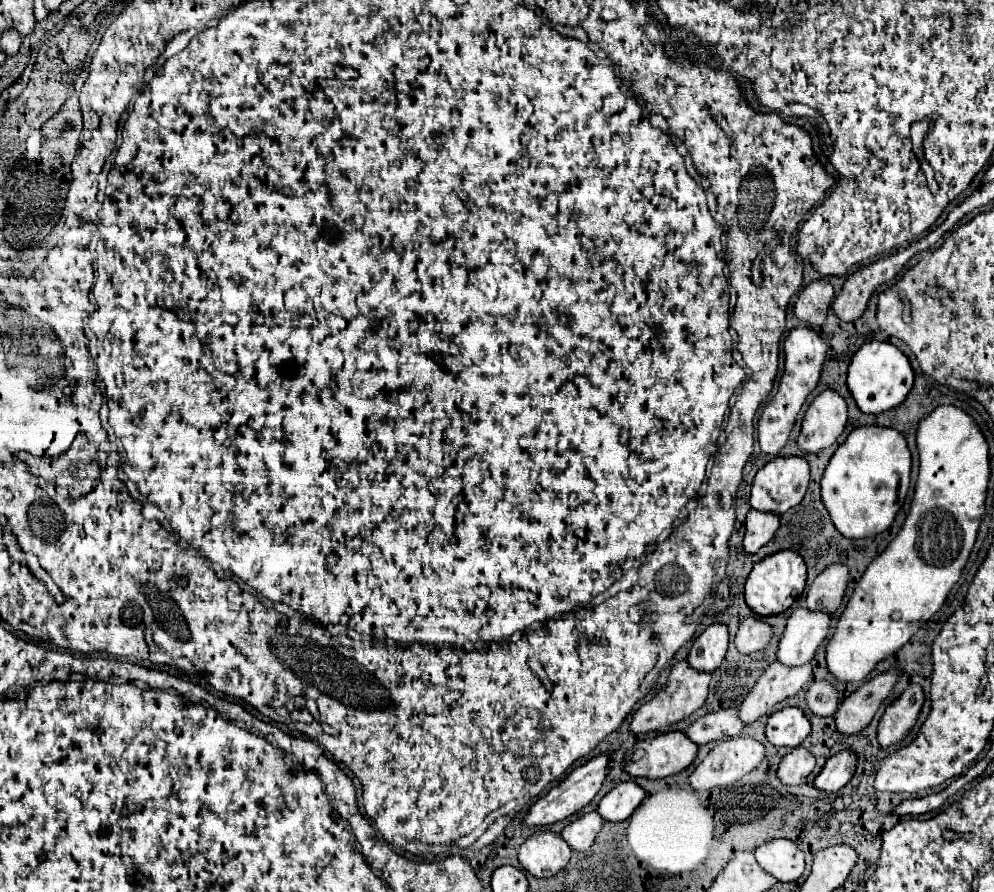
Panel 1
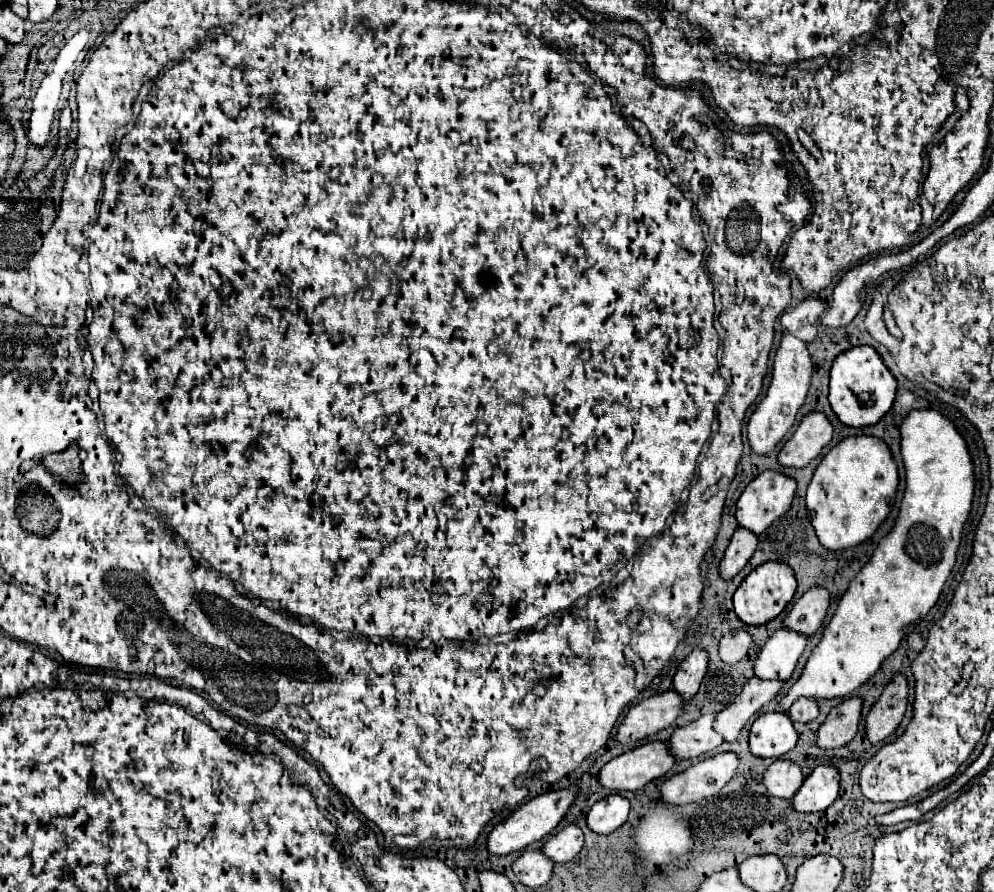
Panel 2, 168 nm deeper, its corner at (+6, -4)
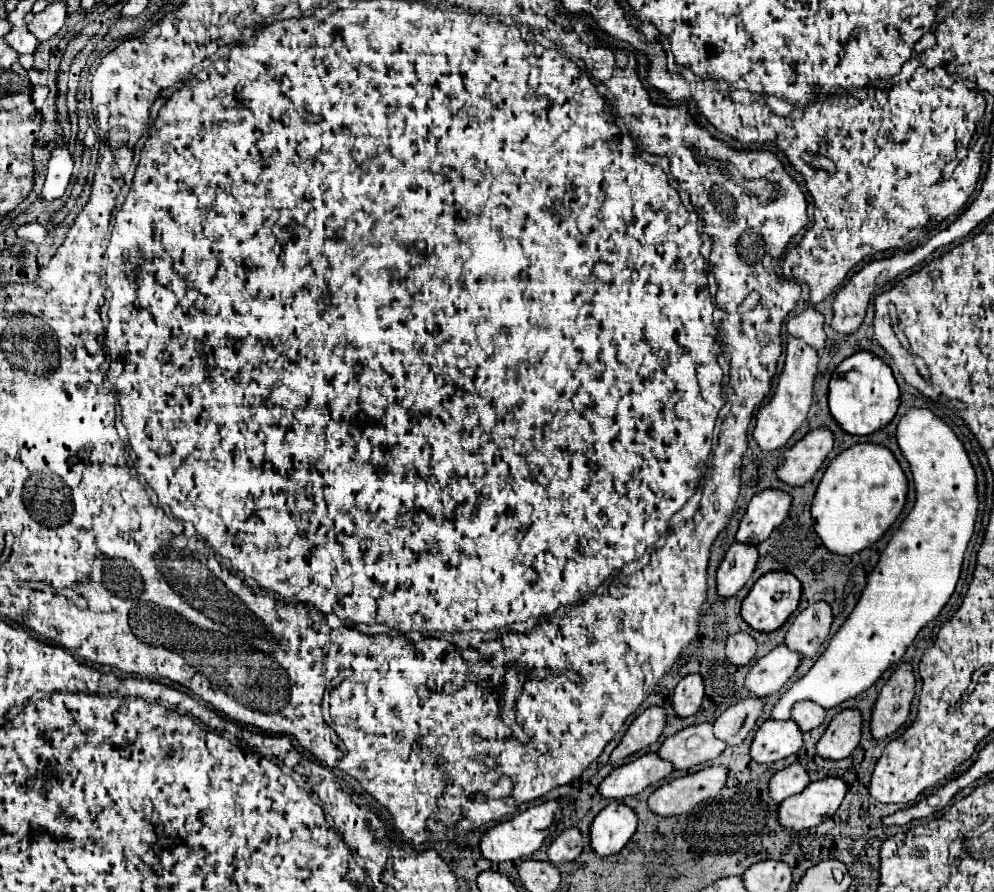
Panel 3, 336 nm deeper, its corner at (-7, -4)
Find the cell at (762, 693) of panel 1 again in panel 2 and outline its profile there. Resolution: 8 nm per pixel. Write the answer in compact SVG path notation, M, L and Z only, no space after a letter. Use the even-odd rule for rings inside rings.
M751 678L745 686L743 692L737 696L737 700L727 706L725 710L715 714L713 730L721 734L727 742L733 742L741 728L765 706L769 704L777 692L781 690L783 682L769 682L769 680L755 680Z

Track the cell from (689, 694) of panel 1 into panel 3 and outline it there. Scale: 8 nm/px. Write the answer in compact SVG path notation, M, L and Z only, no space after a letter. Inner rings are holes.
M650 706L644 710L626 730L622 742L610 754L612 764L620 764L626 756L652 746L666 726L666 710L662 706Z

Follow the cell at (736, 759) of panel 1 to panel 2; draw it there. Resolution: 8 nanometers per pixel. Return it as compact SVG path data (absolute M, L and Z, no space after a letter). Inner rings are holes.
M733 752L713 754L687 770L667 778L659 788L659 796L665 804L681 806L689 802L699 802L717 794L735 774L737 756Z

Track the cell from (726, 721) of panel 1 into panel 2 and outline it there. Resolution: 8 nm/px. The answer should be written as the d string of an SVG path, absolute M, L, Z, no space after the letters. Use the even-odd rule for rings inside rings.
M707 714L683 728L677 728L667 740L671 756L675 756L677 760L693 760L721 746L723 738L711 728L711 722L713 714Z

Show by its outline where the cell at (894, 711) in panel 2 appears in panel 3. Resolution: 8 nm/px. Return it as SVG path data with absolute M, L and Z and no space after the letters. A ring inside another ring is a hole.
M900 664L886 686L880 690L880 696L872 710L872 736L876 740L888 738L900 726L906 724L910 714L910 704L914 698L916 676L912 664Z

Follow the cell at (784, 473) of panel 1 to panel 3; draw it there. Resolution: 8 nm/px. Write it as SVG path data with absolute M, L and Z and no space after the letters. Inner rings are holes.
M768 488L754 494L740 522L736 540L746 544L764 542L770 536L770 532L786 520L790 506L792 506L792 496L784 490Z

